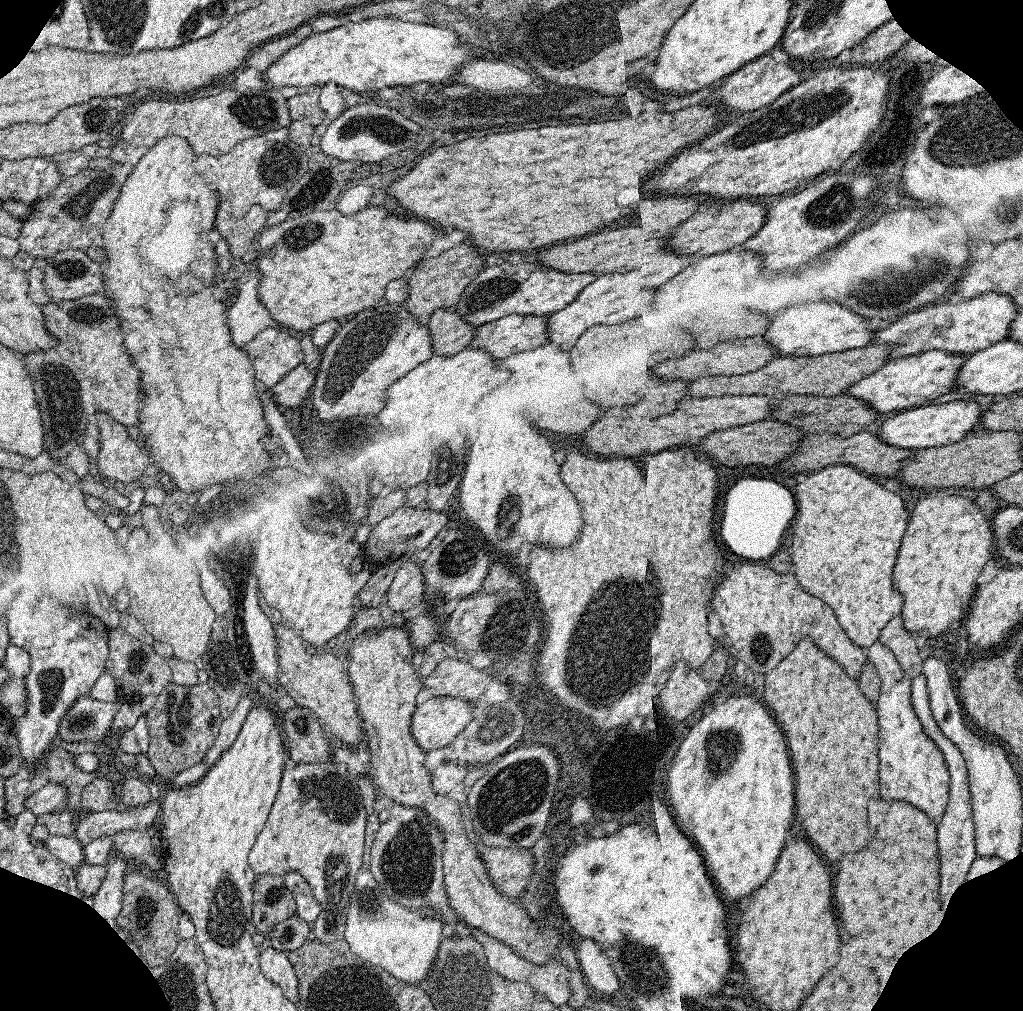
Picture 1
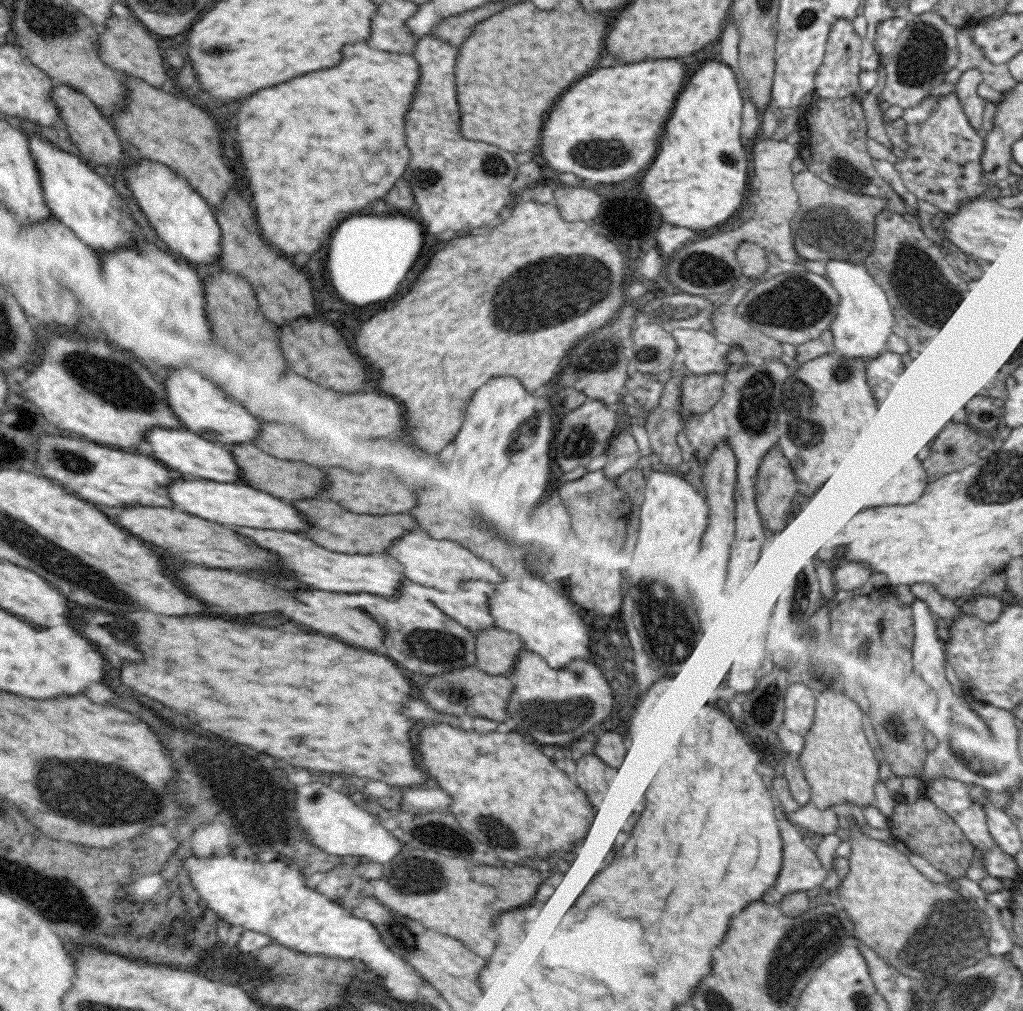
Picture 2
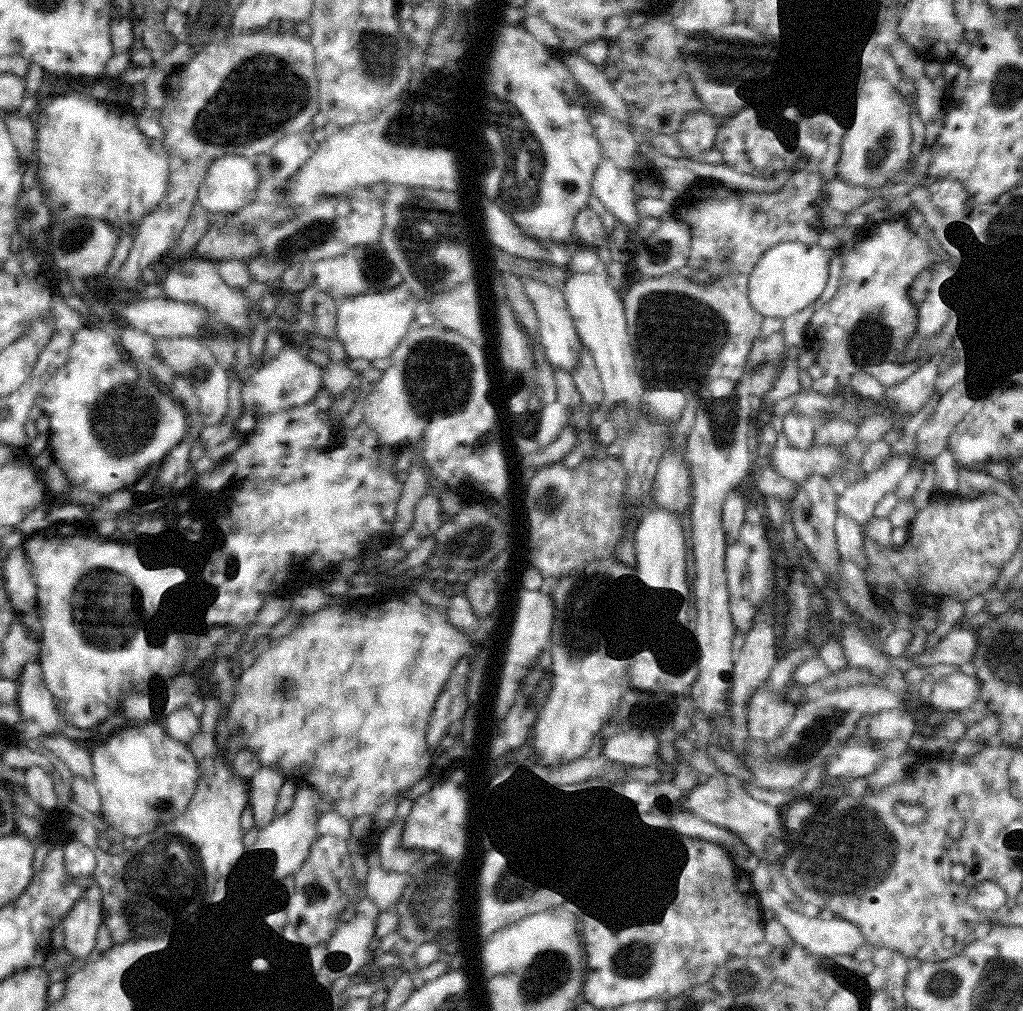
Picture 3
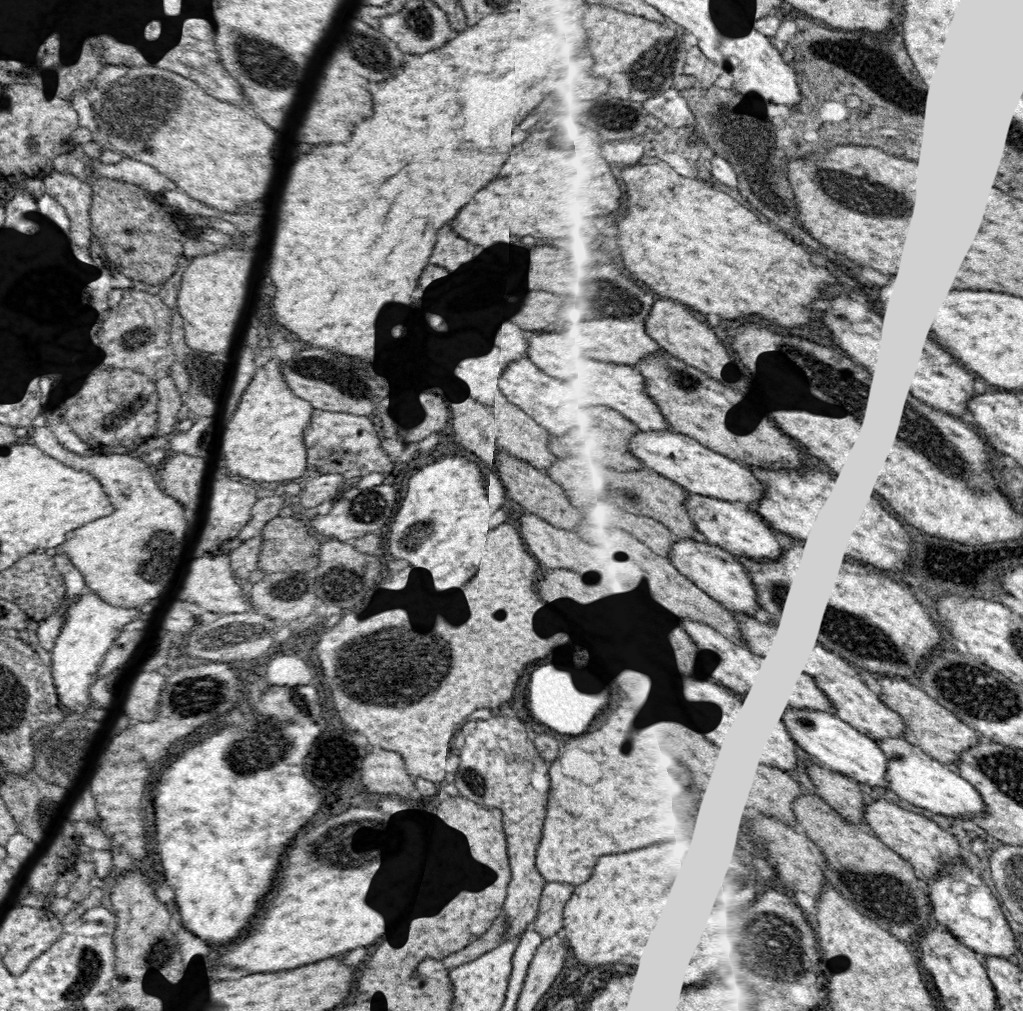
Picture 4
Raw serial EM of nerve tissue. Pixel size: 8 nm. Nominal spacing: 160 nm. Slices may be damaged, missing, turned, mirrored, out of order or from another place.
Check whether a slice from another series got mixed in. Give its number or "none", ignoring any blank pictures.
3

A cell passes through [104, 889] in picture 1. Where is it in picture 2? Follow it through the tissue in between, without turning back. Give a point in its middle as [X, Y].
[993, 664]

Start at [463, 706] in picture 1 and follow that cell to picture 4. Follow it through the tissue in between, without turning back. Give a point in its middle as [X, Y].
[200, 579]

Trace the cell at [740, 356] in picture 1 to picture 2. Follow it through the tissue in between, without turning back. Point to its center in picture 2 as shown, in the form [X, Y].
[280, 440]

